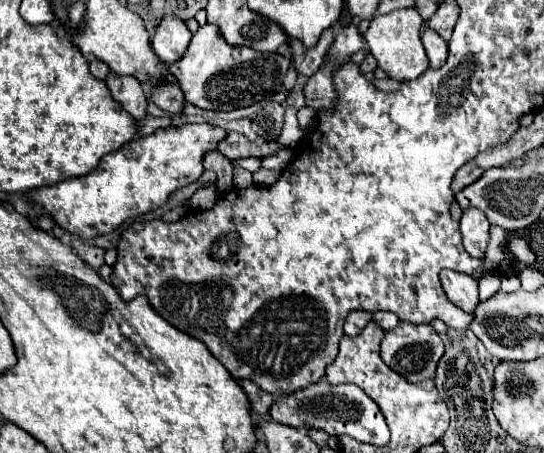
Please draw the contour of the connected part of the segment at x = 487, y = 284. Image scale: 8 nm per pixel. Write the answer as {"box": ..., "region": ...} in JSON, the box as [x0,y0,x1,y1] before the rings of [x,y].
{"box":[479,274,500,301],"region":[[[496,274],[483,276],[479,280],[479,300],[485,301],[491,298],[500,289],[500,278]]]}

